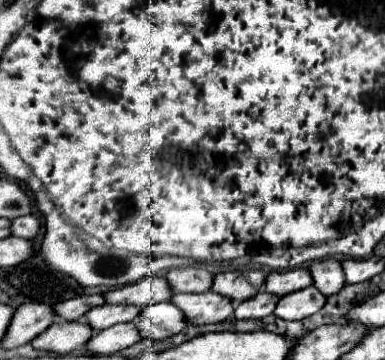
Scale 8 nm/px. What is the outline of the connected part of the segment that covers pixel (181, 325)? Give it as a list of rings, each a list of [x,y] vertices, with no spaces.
[[[160,302],[140,312],[138,326],[142,336],[148,336],[152,340],[166,340],[182,332],[188,326],[188,320],[184,318],[184,314],[180,314],[180,308],[176,308],[176,304]]]

